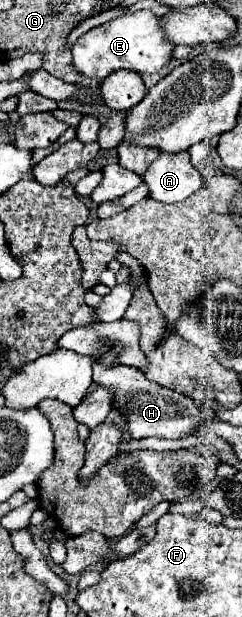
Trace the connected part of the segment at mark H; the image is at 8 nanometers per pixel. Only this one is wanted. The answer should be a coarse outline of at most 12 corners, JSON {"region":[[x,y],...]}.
{"region":[[93,360],[129,438],[185,438],[197,404],[131,366]]}

